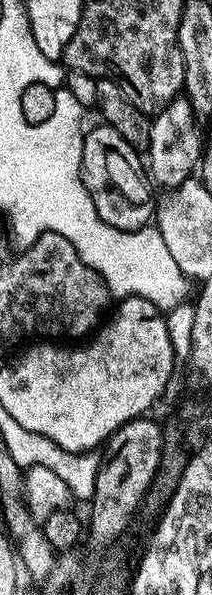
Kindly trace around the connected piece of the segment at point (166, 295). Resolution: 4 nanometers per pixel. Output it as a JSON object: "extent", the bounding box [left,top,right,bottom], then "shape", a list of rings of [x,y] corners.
{"extent":[57,218,189,312],"shape":[[[100,218],[89,220],[85,224],[63,224],[57,232],[70,240],[77,248],[81,260],[89,264],[89,268],[96,270],[107,281],[116,299],[145,298],[164,312],[170,312],[184,301],[187,294],[189,279],[177,268],[177,260],[169,252],[169,247],[161,236],[161,232],[154,225],[148,224],[142,230],[118,230],[116,226],[107,226]]]}

